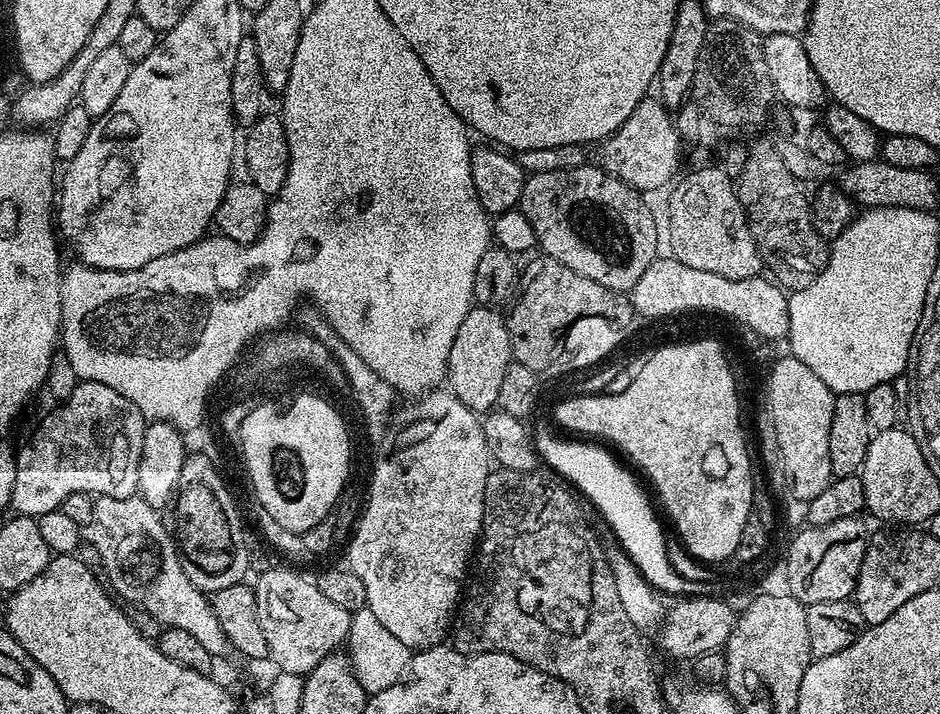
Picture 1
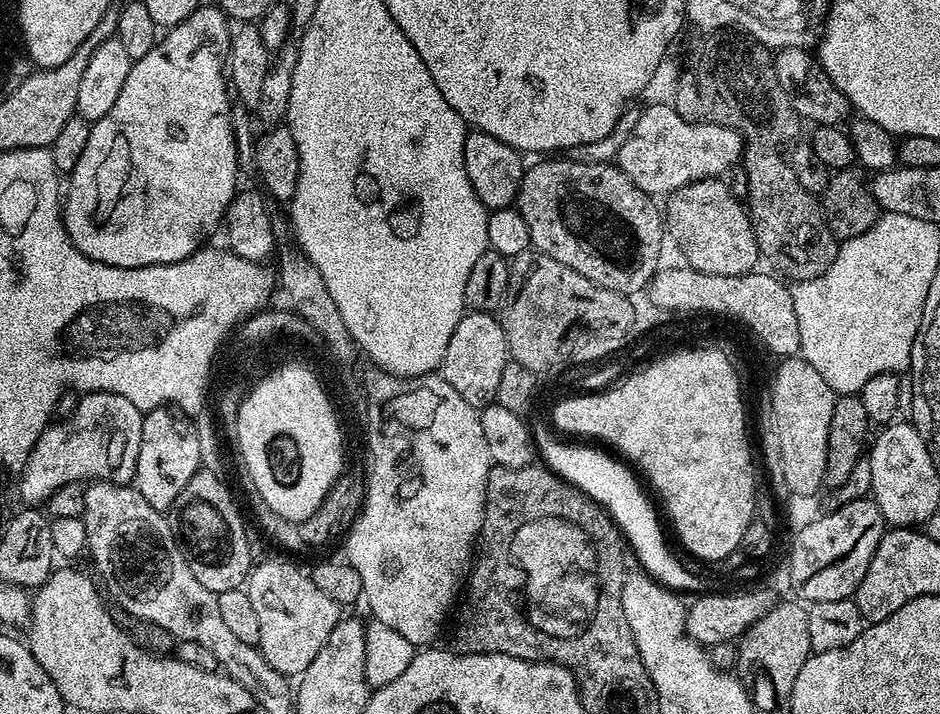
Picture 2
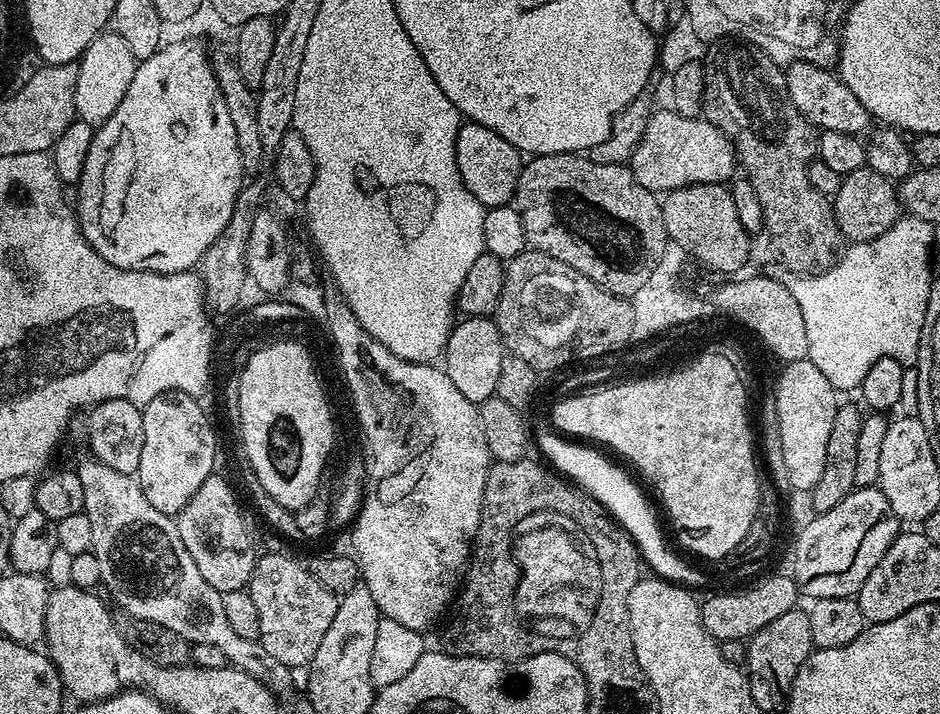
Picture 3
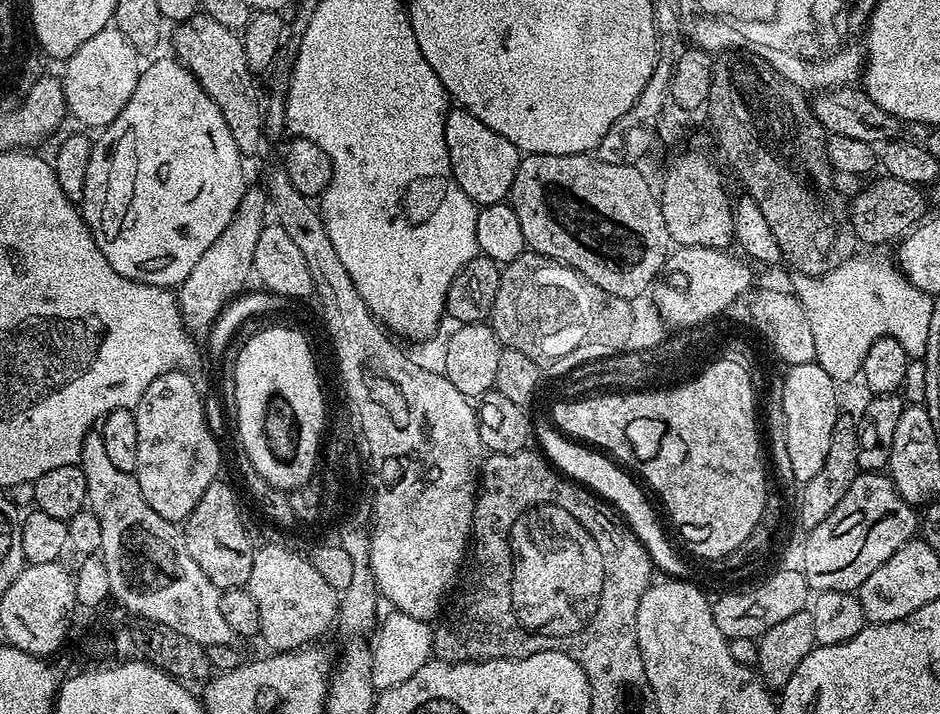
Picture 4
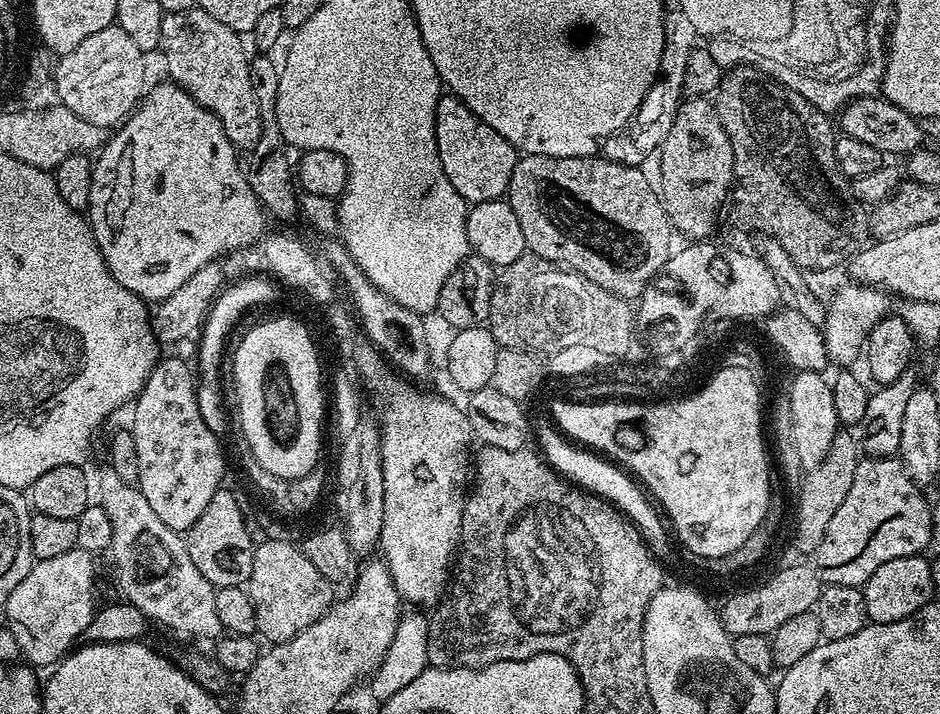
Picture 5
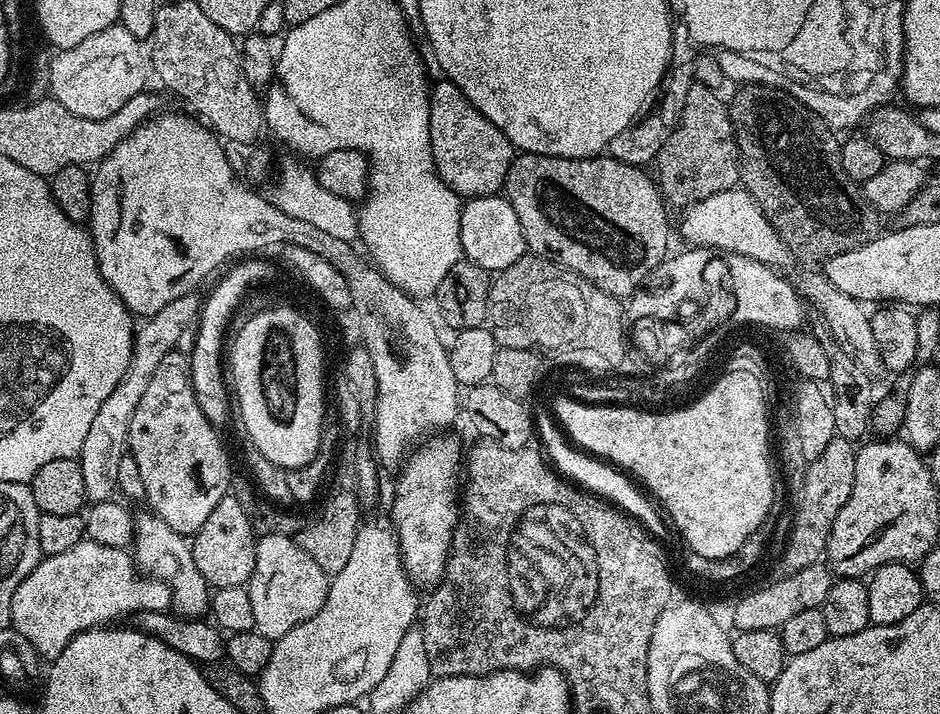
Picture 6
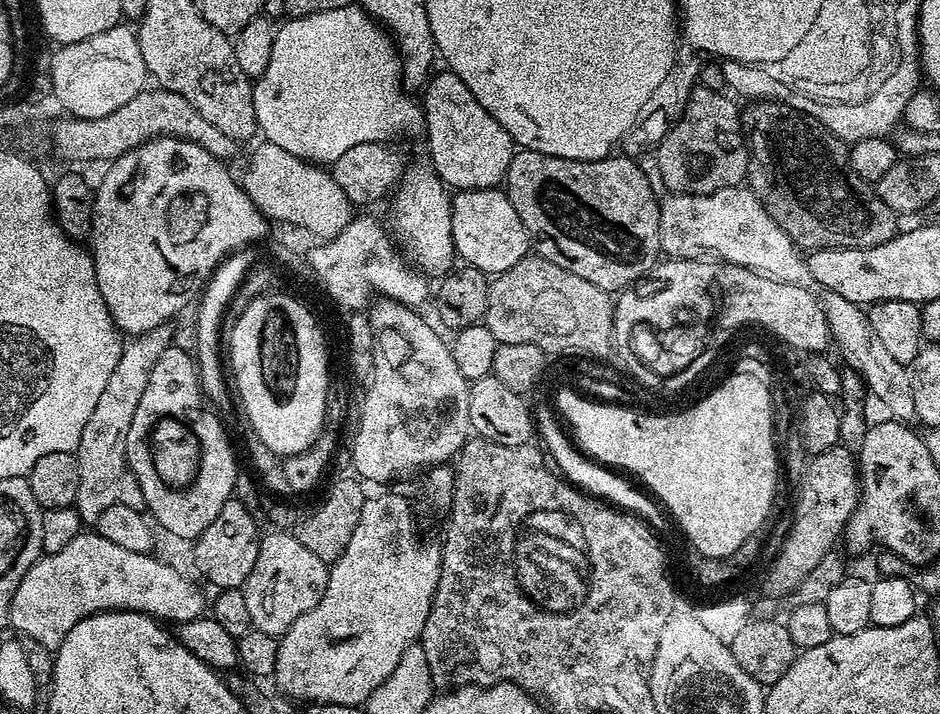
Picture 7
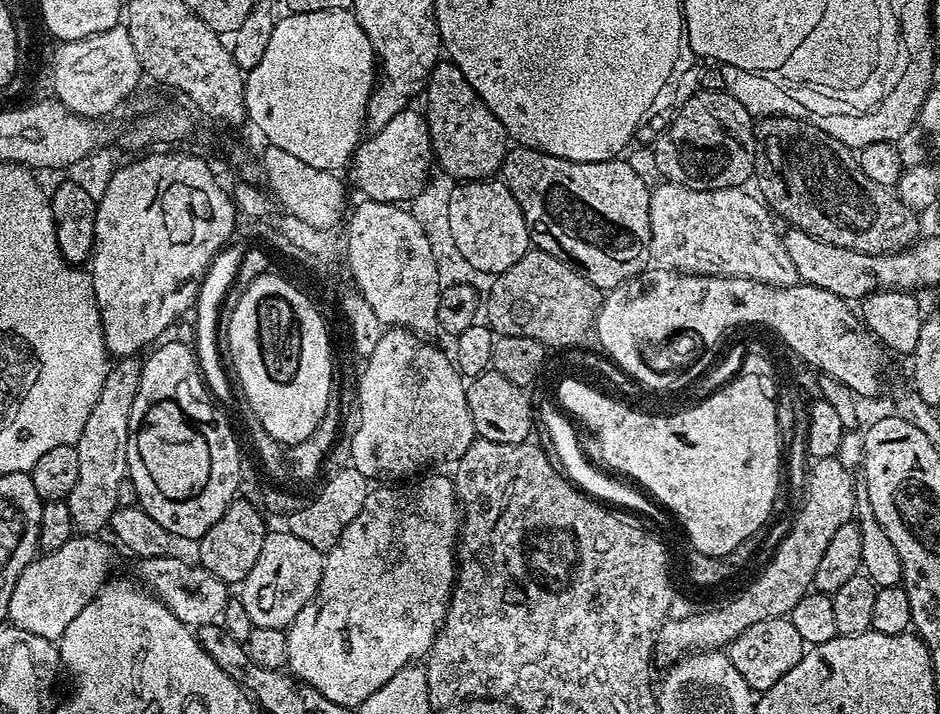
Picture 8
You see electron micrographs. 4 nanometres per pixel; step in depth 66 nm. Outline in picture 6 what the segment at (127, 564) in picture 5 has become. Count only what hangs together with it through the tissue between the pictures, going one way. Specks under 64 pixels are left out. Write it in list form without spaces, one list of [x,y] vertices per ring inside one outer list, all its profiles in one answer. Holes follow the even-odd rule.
[[[145,513],[135,519],[132,557],[137,569],[143,575],[163,580],[167,584],[172,594],[173,611],[179,617],[198,618],[205,615],[210,606],[210,585],[194,564],[191,543],[180,532],[170,529],[155,513]]]

